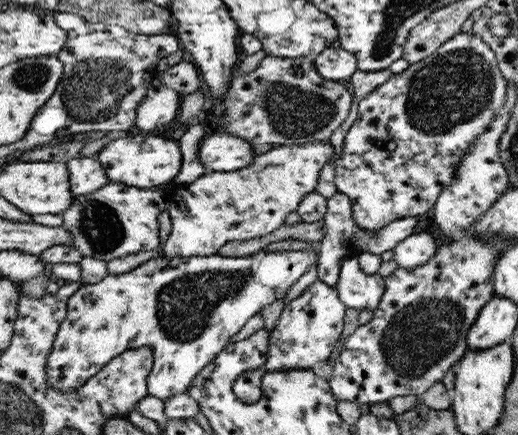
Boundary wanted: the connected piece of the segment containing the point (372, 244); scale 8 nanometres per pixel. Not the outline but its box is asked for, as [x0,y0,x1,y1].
[317,192,417,287]

